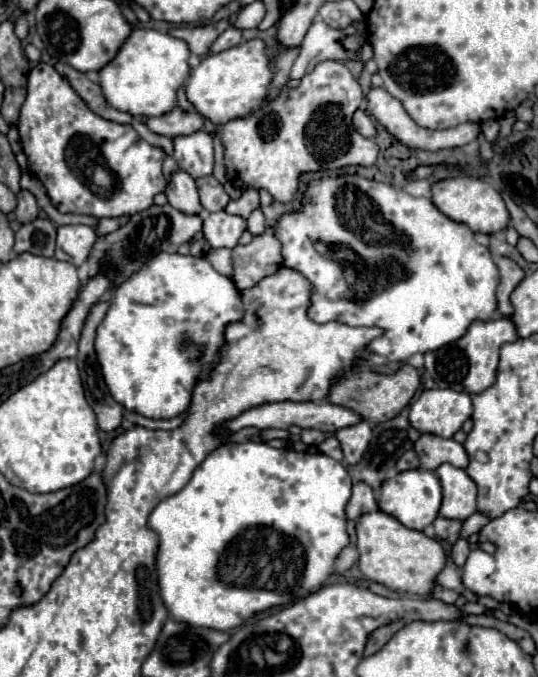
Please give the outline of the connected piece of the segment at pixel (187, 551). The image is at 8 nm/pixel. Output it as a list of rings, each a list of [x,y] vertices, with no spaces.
[[[227,442],[227,444],[221,444],[219,448],[215,448],[215,450],[213,450],[213,452],[211,452],[211,454],[199,464],[199,468],[193,472],[189,484],[187,484],[181,492],[173,494],[173,496],[169,496],[169,498],[165,498],[165,500],[161,500],[161,502],[157,504],[157,508],[151,512],[151,516],[149,516],[149,528],[155,530],[155,532],[159,534],[157,576],[159,576],[161,598],[163,598],[167,610],[171,612],[173,620],[177,620],[177,622],[185,622],[185,624],[191,624],[191,626],[205,626],[205,628],[215,628],[215,630],[231,630],[231,628],[241,626],[245,620],[253,618],[255,614],[259,614],[259,612],[263,612],[263,610],[269,610],[269,608],[273,608],[273,606],[283,606],[283,604],[297,602],[297,600],[309,596],[311,592],[319,590],[319,588],[327,582],[327,578],[333,574],[333,570],[335,570],[335,558],[337,558],[339,552],[349,544],[349,534],[347,534],[347,516],[345,516],[345,506],[347,506],[349,498],[351,498],[351,478],[349,478],[349,472],[345,470],[345,466],[343,466],[341,462],[337,462],[337,460],[325,456],[325,454],[307,454],[307,452],[295,452],[295,450],[289,450],[289,448],[273,448],[273,446],[265,444],[265,442],[245,442],[245,444],[233,444],[233,442]]]

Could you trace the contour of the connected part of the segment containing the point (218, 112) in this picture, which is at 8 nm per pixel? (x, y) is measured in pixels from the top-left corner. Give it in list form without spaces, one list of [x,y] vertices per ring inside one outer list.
[[[253,38],[219,54],[205,56],[201,64],[191,70],[185,90],[197,112],[215,124],[225,124],[233,118],[243,118],[257,108],[267,98],[275,74],[277,64],[267,54],[265,42],[261,38]]]

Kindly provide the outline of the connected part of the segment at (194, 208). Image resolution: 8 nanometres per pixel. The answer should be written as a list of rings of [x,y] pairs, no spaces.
[[[175,172],[167,180],[165,196],[173,208],[177,208],[183,214],[201,214],[203,206],[197,194],[195,180],[187,172]]]

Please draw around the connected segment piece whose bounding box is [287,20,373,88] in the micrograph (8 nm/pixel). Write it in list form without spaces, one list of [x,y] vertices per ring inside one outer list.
[[[315,20],[311,24],[309,32],[305,34],[305,40],[301,44],[301,54],[295,60],[293,68],[291,68],[287,86],[297,88],[301,78],[305,74],[309,74],[323,60],[341,60],[341,58],[353,58],[353,60],[363,60],[363,62],[369,60],[373,56],[373,50],[369,46],[369,42],[365,42],[359,52],[347,52],[341,44],[337,44],[337,40],[341,36],[353,34],[357,30],[363,30],[363,28],[365,28],[365,22],[347,26],[345,30],[333,30],[333,28],[327,28],[325,22]]]

